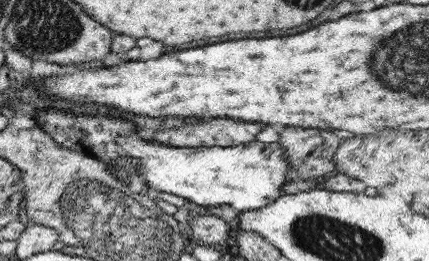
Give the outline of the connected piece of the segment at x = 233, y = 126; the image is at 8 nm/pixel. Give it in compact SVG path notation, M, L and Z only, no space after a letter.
M199 120L183 128L173 128L165 132L155 132L149 141L159 145L183 148L235 147L254 140L261 131L261 124L247 124L235 120Z

